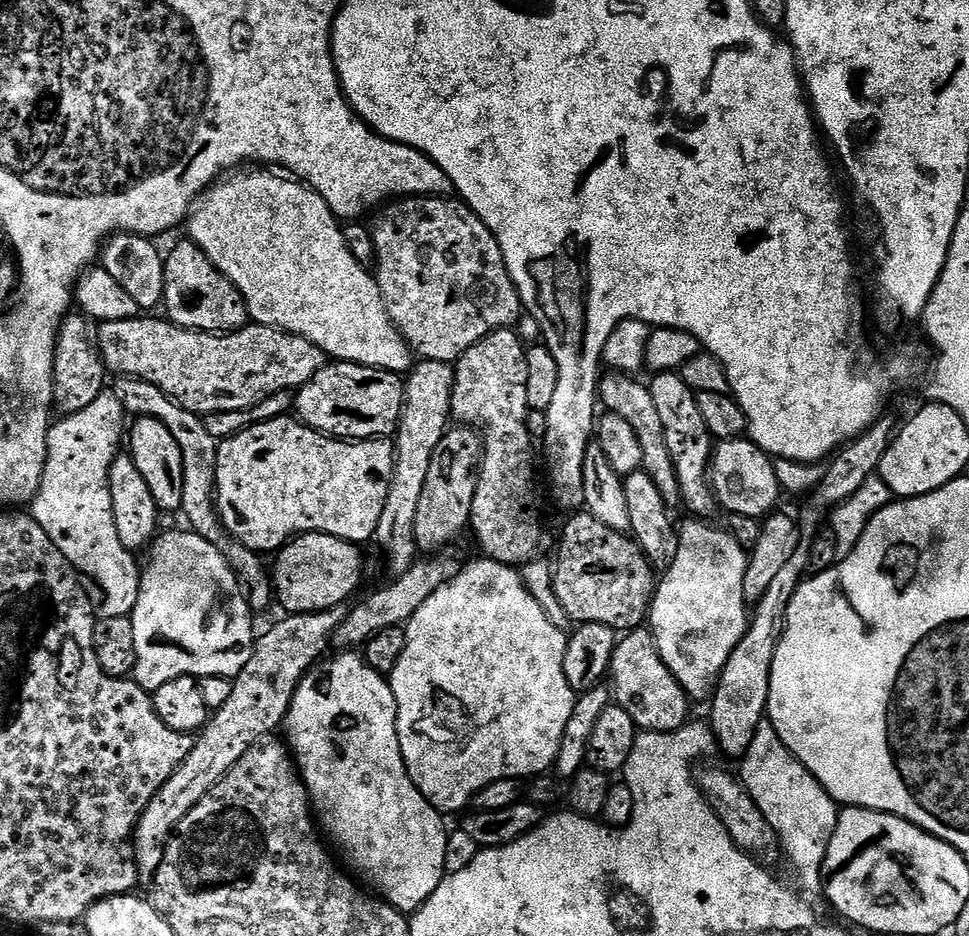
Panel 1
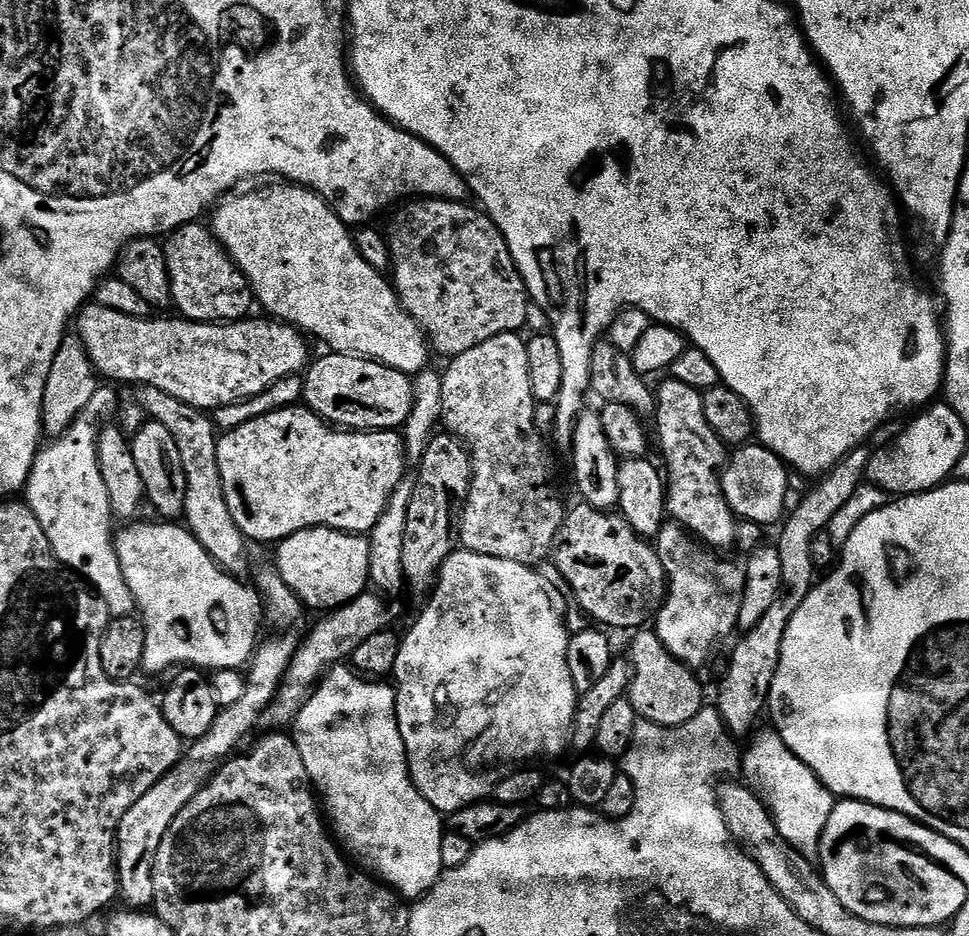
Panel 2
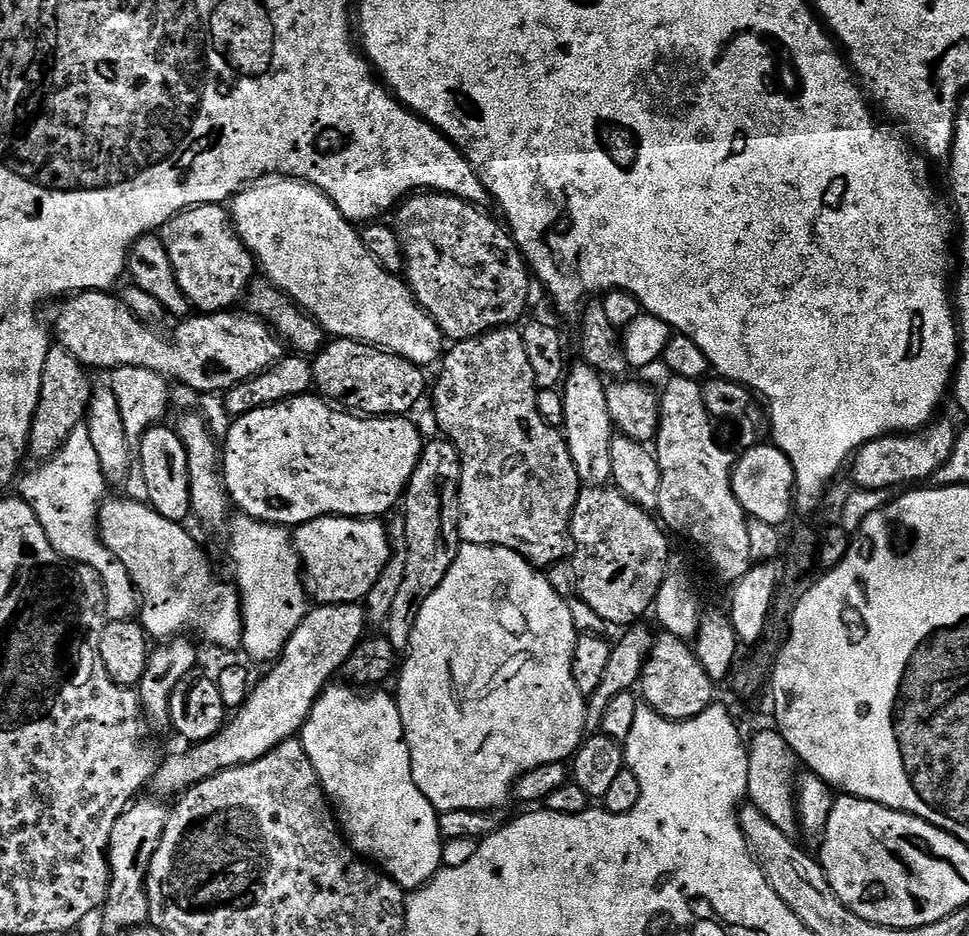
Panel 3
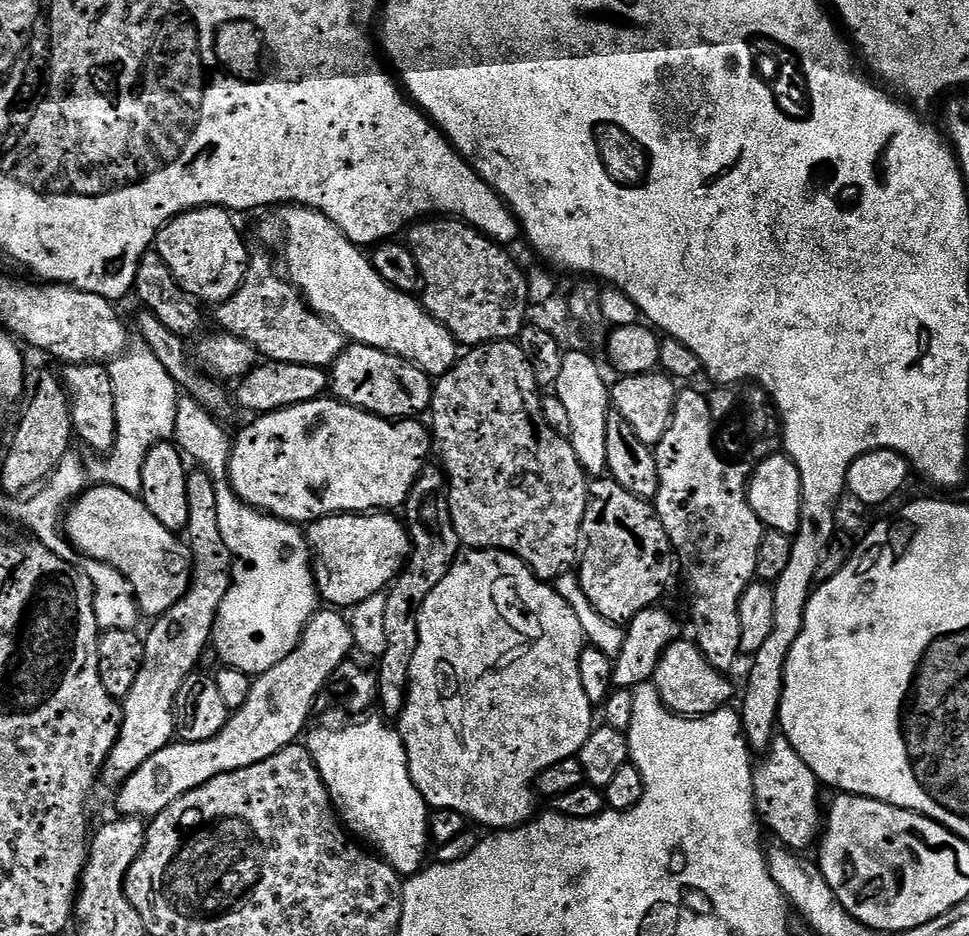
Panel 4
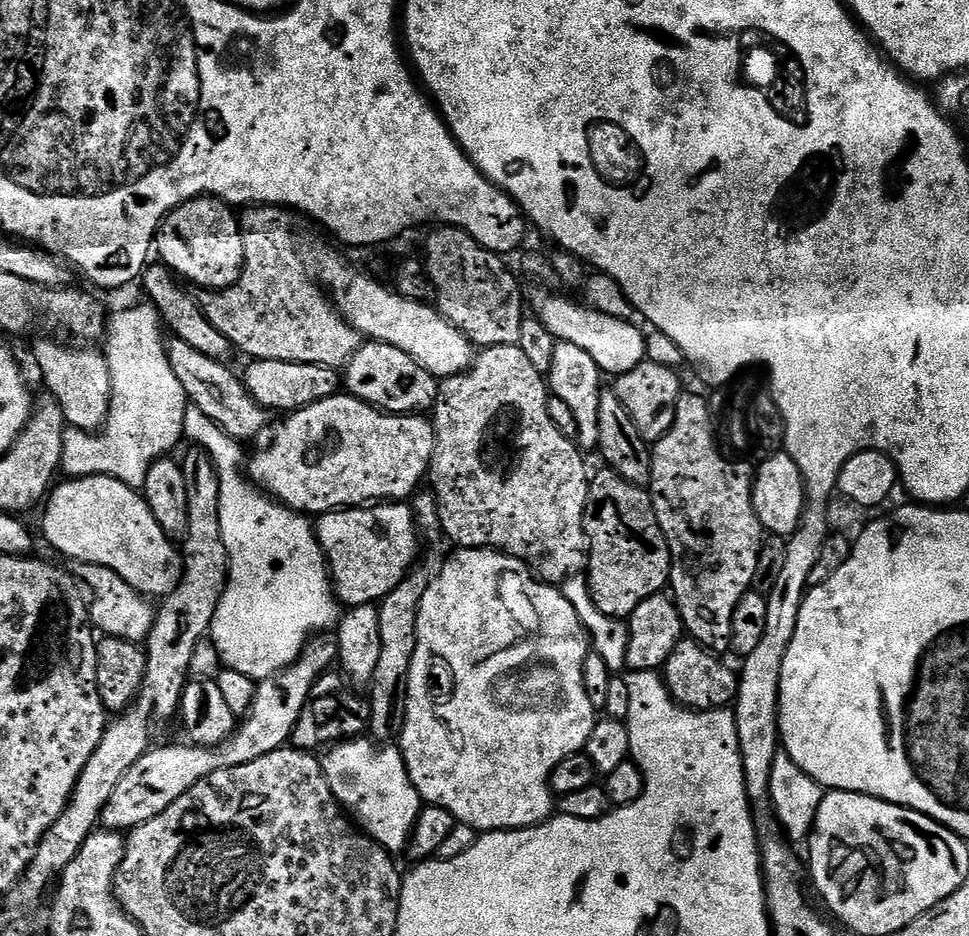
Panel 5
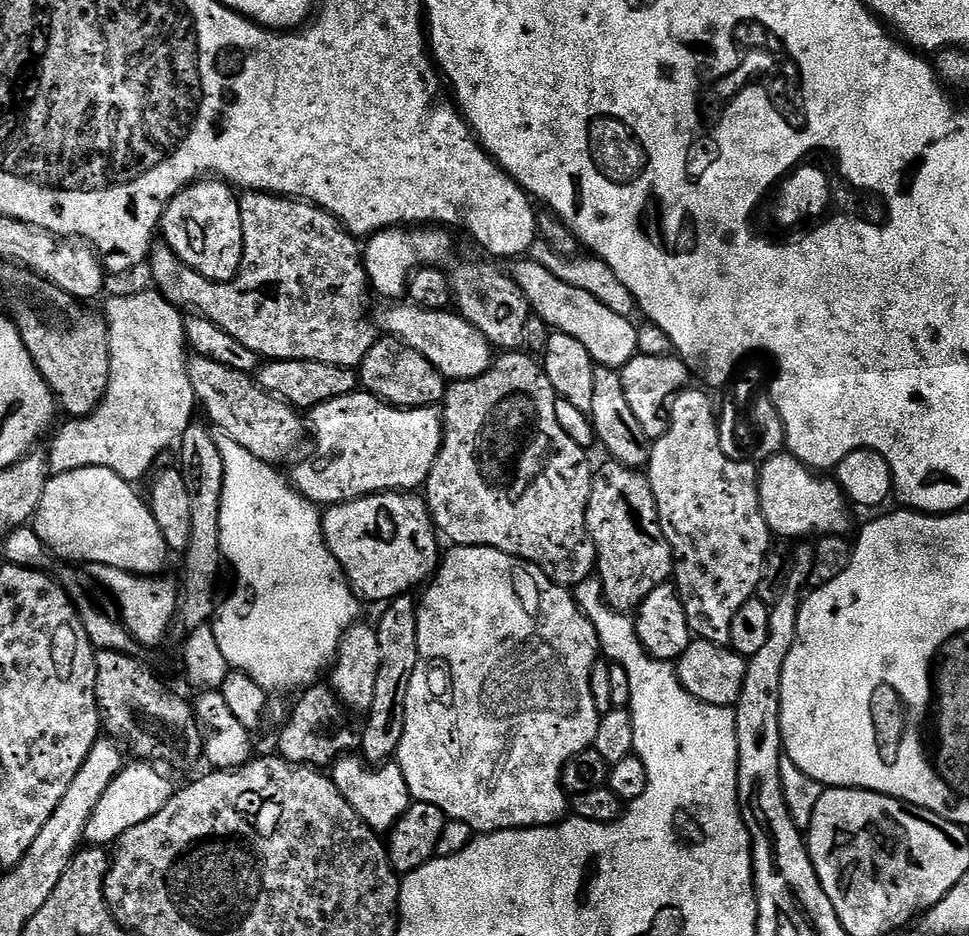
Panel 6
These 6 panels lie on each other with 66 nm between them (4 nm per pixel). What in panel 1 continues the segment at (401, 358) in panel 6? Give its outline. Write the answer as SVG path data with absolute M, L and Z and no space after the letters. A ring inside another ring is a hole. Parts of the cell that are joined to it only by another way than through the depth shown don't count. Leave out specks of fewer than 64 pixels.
M328 362L325 363L322 370L318 370L318 374L314 374L314 378L310 378L310 382L306 382L295 393L294 396L294 416L300 423L307 428L313 428L315 432L323 432L329 438L338 440L371 440L373 438L388 438L396 431L396 425L400 422L400 415L404 409L404 380L397 373L387 372L381 368L371 368L370 366L362 366L361 364L349 364L347 362Z

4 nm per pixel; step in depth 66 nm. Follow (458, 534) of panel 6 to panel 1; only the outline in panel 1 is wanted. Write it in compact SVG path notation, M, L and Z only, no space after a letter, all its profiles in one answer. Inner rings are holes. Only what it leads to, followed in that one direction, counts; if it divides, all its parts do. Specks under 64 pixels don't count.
M501 328L498 332L492 332L486 338L482 338L480 343L475 344L470 350L466 350L455 361L454 386L452 387L452 416L455 417L461 425L471 426L477 430L482 430L482 455L480 458L480 476L476 479L476 493L474 494L474 506L472 507L472 518L470 521L470 532L476 535L476 540L480 543L480 548L485 557L489 560L497 560L503 564L513 566L523 566L529 560L537 559L540 543L544 540L544 524L540 521L540 504L536 501L536 456L538 460L538 452L534 447L534 441L530 430L528 429L528 413L530 411L527 404L527 354L526 344L523 344L518 337L515 336L512 328Z

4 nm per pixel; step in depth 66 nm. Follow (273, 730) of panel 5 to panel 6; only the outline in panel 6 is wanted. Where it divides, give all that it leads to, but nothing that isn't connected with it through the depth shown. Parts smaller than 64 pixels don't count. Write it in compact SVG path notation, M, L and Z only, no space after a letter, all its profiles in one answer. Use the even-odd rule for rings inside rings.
M152 762L125 763L114 778L114 782L110 782L110 786L106 788L106 794L102 796L98 806L94 806L94 814L90 814L90 822L86 822L84 838L89 845L115 845L120 836L126 834L126 830L134 830L134 826L142 826L142 822L154 818L154 814L158 814L158 810L162 810L162 806L170 802L174 791L172 780L168 776L163 776L156 768L159 767Z

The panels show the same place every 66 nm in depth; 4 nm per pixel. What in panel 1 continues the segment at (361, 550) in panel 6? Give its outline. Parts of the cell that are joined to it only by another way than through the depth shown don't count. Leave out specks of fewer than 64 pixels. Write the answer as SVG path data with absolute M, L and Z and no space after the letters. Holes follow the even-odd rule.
M305 532L289 540L275 557L275 599L288 614L328 612L331 608L345 605L345 601L355 592L364 570L360 552L361 549L350 541L321 532Z

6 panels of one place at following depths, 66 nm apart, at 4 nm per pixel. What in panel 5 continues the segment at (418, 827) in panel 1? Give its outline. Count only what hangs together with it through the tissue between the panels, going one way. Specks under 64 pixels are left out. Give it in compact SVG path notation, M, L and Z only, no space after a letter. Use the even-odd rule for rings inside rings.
M368 738L346 740L327 749L322 763L324 777L334 798L360 831L377 840L388 852L403 853L412 838L422 801L410 782L399 747L381 746Z

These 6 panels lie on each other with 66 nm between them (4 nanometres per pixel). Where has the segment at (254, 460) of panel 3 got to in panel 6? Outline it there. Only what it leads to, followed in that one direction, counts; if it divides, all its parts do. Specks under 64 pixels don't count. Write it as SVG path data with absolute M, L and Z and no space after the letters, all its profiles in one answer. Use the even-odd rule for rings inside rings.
M363 390L322 402L307 413L306 420L310 425L310 436L312 432L316 441L312 444L312 453L297 462L290 480L296 491L317 506L344 504L347 500L377 492L407 492L416 490L419 484L420 487L427 485L428 475L444 441L444 418L439 407L397 408Z

